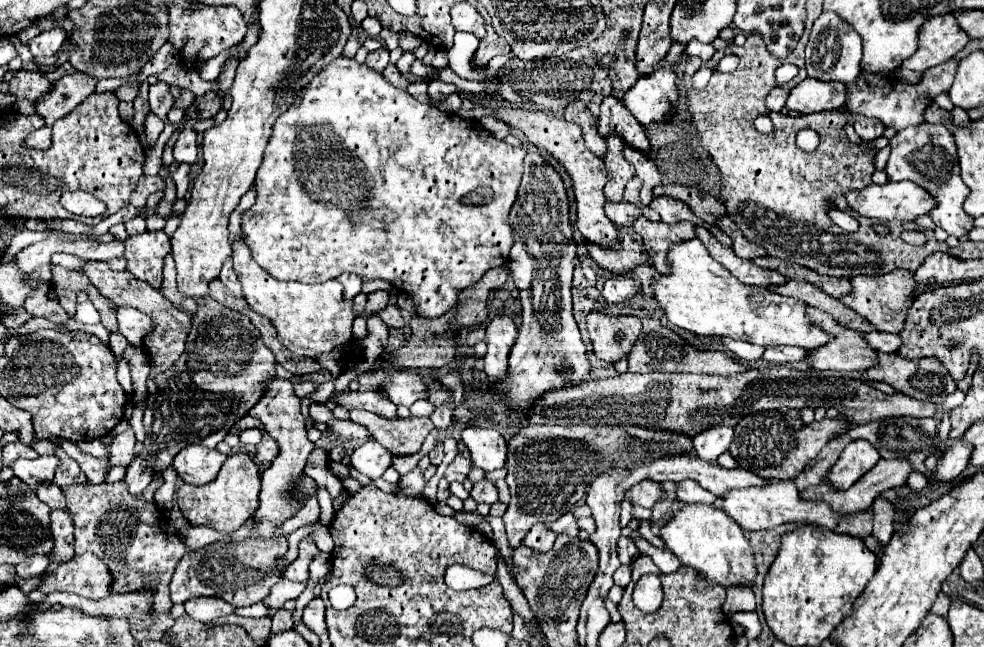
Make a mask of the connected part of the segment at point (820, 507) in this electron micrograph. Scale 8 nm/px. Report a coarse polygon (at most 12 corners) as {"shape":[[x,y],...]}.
{"shape":[[794,482],[734,488],[722,510],[744,530],[786,522],[836,528],[842,514],[806,502]]}

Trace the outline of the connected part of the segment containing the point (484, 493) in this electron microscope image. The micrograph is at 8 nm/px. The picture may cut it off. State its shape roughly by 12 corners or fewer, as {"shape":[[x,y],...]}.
{"shape":[[482,480],[472,486],[470,496],[476,502],[494,504],[498,490],[492,482]]}

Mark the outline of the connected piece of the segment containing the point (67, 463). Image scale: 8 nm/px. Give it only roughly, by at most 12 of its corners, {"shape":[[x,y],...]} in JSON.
{"shape":[[58,448],[60,464],[52,480],[56,486],[84,484],[88,480],[78,462]]}

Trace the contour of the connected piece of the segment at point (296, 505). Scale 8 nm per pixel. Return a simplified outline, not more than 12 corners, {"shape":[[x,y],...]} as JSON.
{"shape":[[288,380],[266,384],[250,410],[280,446],[260,474],[254,534],[278,528],[304,502],[296,498],[314,444]]}

